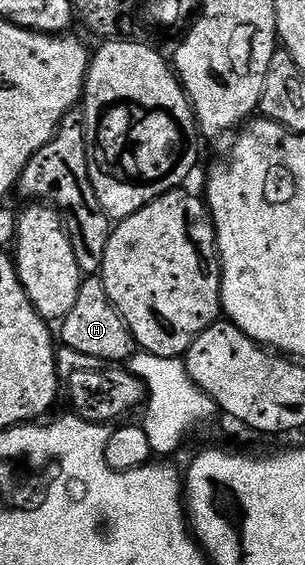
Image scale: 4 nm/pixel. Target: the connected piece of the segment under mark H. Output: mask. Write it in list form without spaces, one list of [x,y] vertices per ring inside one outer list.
[[[88,274],[81,279],[78,294],[74,297],[74,306],[70,306],[70,310],[66,310],[66,314],[60,317],[58,327],[61,345],[105,362],[127,362],[138,348],[136,339],[130,334],[123,318],[116,313],[116,307],[109,302],[106,290],[96,274]]]

